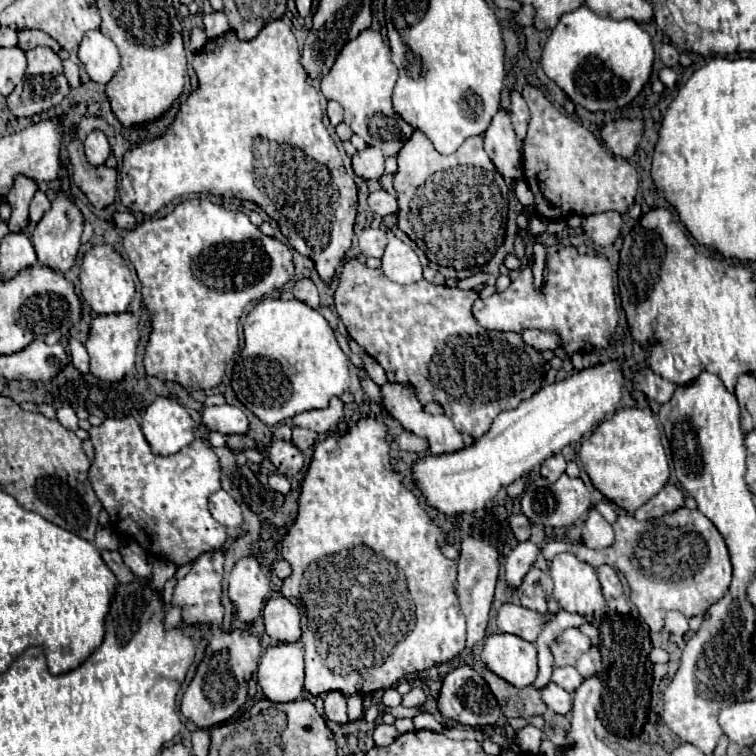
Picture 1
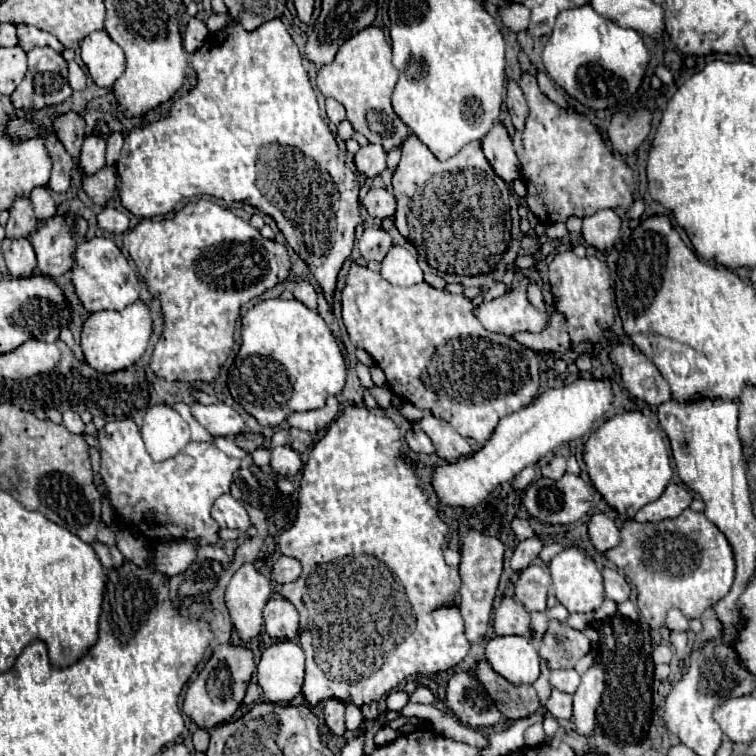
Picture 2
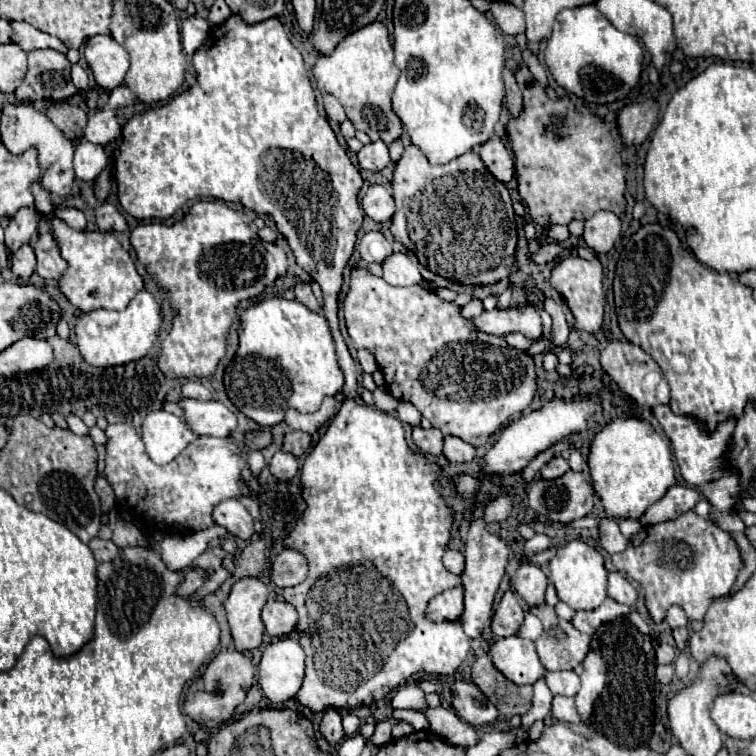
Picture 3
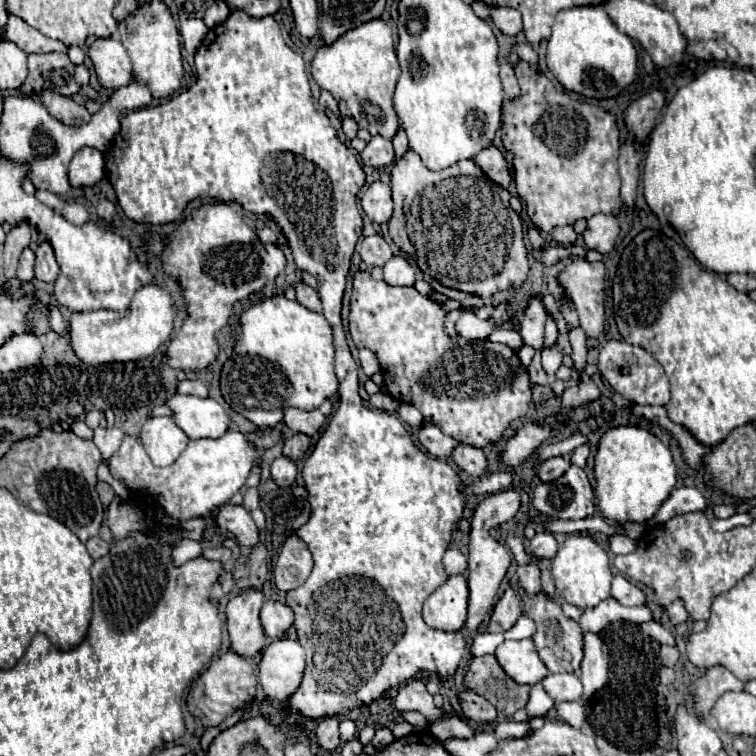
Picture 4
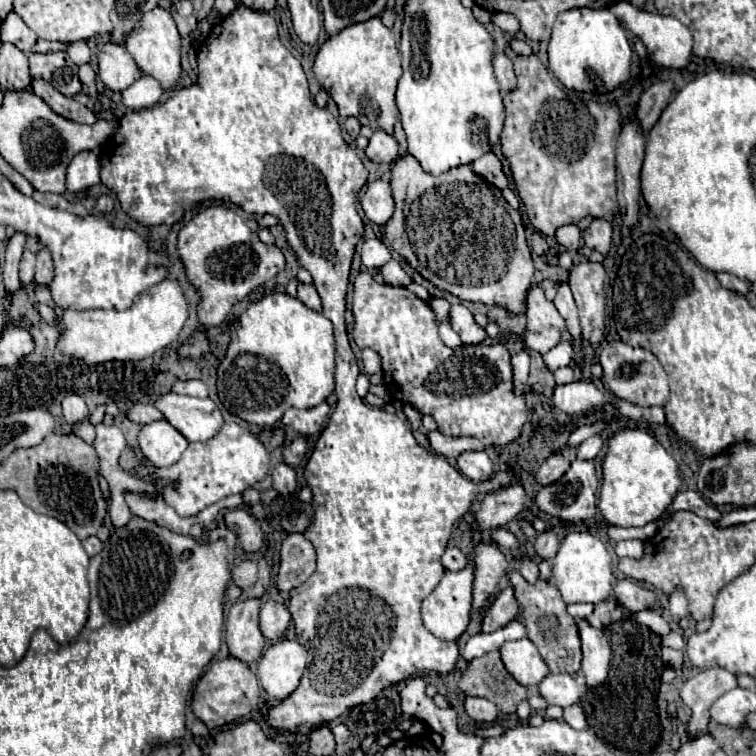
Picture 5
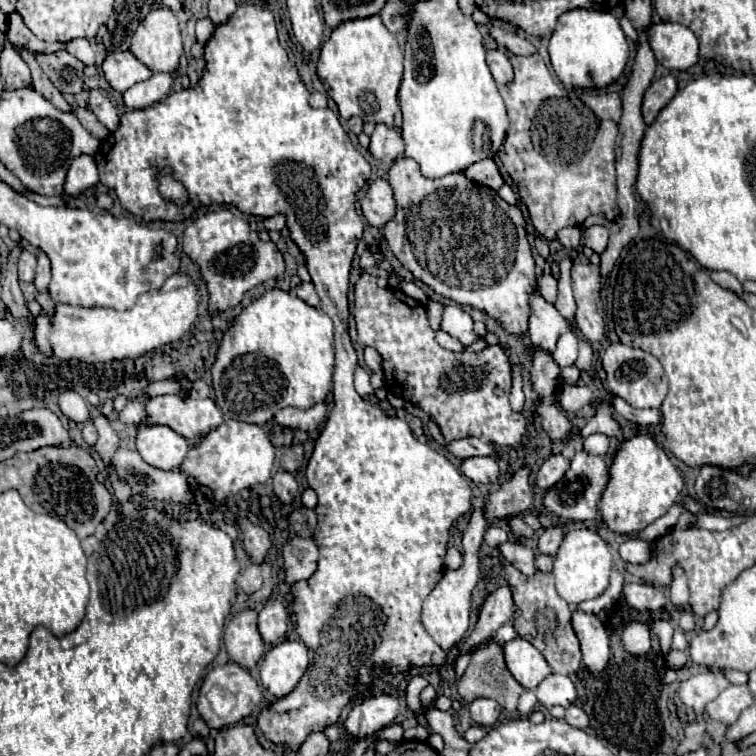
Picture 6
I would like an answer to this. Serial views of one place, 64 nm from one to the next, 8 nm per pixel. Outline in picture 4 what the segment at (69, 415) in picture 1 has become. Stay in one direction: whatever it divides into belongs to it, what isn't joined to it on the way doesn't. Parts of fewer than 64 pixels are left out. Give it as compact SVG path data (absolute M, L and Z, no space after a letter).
M74 418L72 424L70 424L70 428L72 428L72 432L74 432L76 436L80 436L80 438L86 438L86 440L92 438L92 430L90 430L90 428L84 424L84 420L80 420L80 418Z

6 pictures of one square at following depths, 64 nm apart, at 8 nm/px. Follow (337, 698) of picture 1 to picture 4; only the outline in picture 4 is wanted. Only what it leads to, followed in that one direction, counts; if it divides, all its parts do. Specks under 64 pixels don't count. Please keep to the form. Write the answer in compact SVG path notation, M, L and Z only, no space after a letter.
M326 716L322 718L322 722L318 724L316 728L316 738L318 738L318 744L328 750L328 752L334 752L340 744L340 734L338 734L338 718L336 716Z

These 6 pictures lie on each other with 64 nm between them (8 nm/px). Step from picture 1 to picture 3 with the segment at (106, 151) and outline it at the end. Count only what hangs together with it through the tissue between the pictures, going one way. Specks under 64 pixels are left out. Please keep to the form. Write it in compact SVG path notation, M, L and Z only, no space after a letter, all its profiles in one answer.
M82 142L74 154L74 172L78 178L92 182L108 164L104 146Z

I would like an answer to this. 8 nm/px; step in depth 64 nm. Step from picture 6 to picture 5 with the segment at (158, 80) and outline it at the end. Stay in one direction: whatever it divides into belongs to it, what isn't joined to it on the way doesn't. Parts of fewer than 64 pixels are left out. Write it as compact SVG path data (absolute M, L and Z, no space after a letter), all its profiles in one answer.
M142 76L132 86L122 90L120 94L122 94L124 104L136 104L136 110L140 110L140 108L150 108L150 106L158 104L164 90L150 76Z

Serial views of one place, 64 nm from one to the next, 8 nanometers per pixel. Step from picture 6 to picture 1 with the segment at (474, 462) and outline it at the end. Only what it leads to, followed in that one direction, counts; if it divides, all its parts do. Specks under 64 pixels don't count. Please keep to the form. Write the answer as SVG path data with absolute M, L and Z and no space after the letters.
M386 380L386 384L380 386L380 394L382 394L382 406L390 412L392 418L396 418L406 430L414 432L420 438L426 438L428 442L428 450L432 454L440 454L440 452L456 452L456 448L464 448L464 440L460 436L460 432L454 428L452 420L446 416L432 416L424 410L422 402L418 400L416 394L416 386L408 384L408 382L390 382Z

